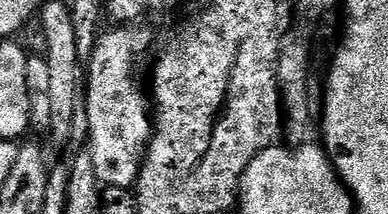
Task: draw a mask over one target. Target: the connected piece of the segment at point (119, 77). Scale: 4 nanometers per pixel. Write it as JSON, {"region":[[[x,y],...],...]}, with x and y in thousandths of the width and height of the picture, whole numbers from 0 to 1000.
{"region":[[[299,131],[284,136],[281,159],[278,145],[260,154],[247,182],[247,220],[235,271],[222,290],[222,514],[227,495],[227,682],[222,701],[237,724],[250,855],[322,893],[348,874],[381,668],[389,664],[397,621],[397,551],[387,528],[387,477],[376,449],[371,463],[351,393],[351,318],[356,318],[351,290],[314,280],[314,187],[304,173]]]}

